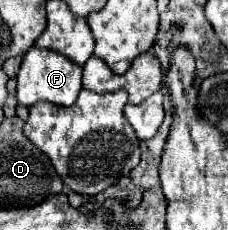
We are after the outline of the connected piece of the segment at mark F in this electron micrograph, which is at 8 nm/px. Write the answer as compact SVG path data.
M32 47L24 55L18 71L18 101L22 105L30 107L38 101L50 101L50 103L68 107L78 99L80 89L82 89L82 67L76 63L70 63L70 59L66 59L62 53Z

